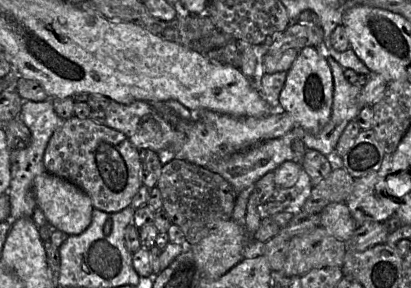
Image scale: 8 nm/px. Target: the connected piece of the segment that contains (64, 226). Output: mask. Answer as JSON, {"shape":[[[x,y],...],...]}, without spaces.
{"shape":[[[49,172],[37,176],[33,184],[34,195],[38,206],[43,211],[47,222],[66,235],[79,235],[92,221],[93,204],[91,198],[69,180]]]}

